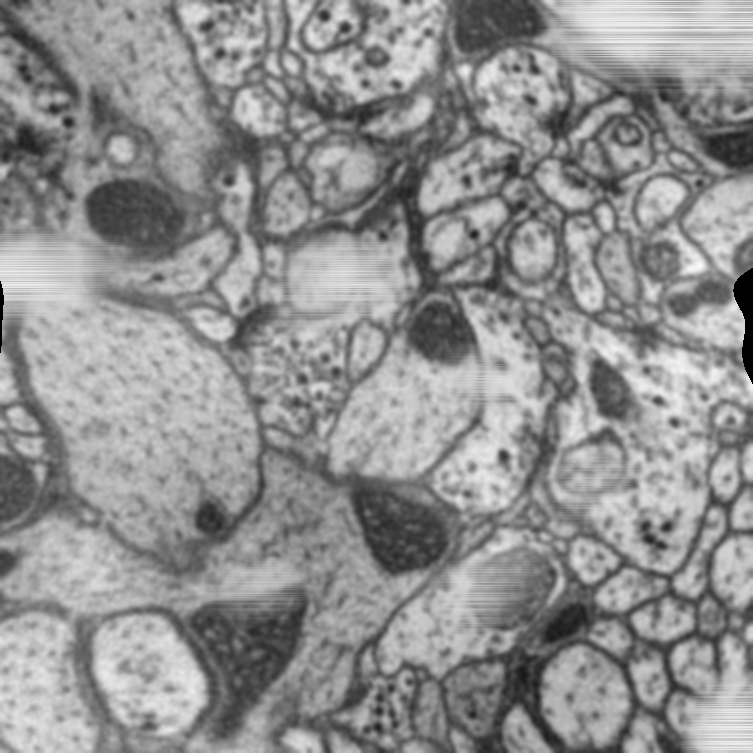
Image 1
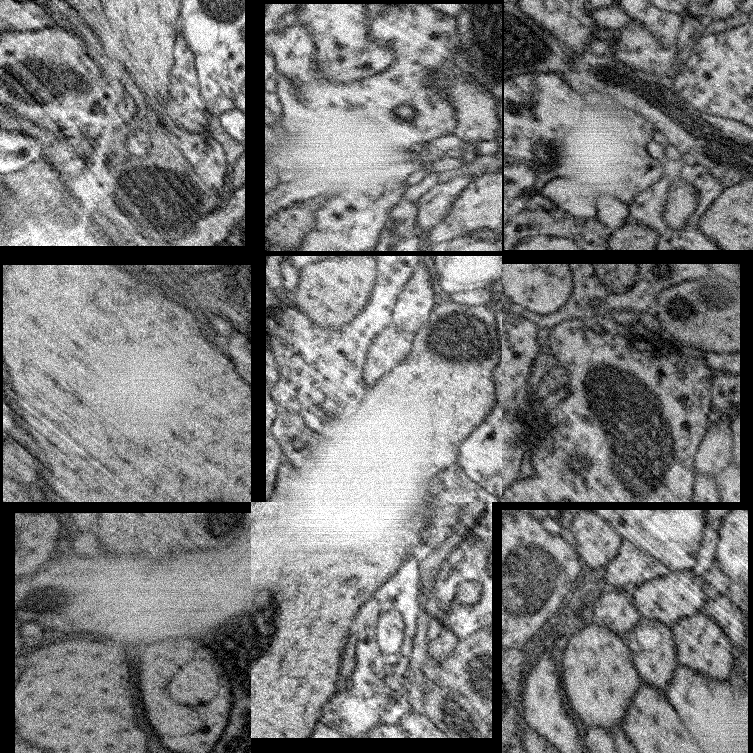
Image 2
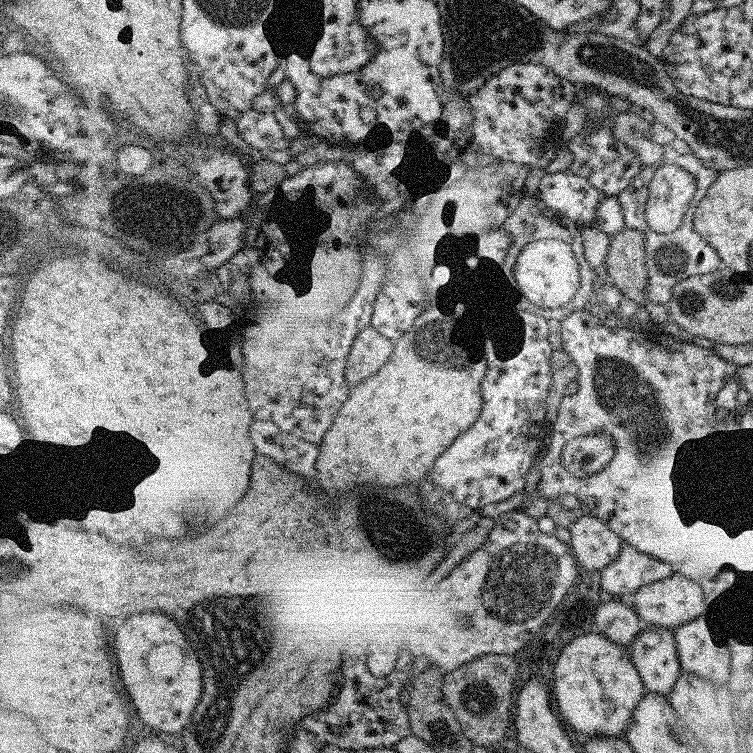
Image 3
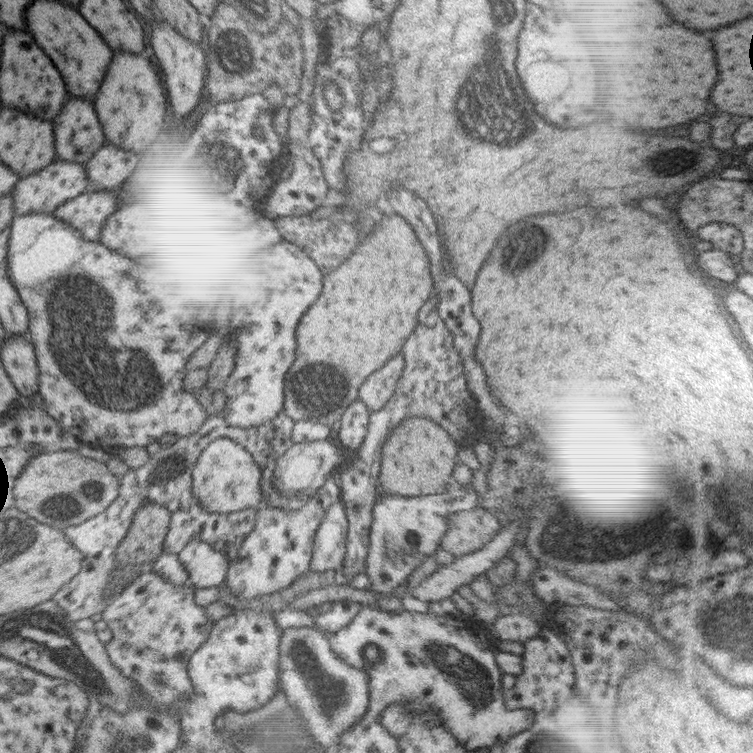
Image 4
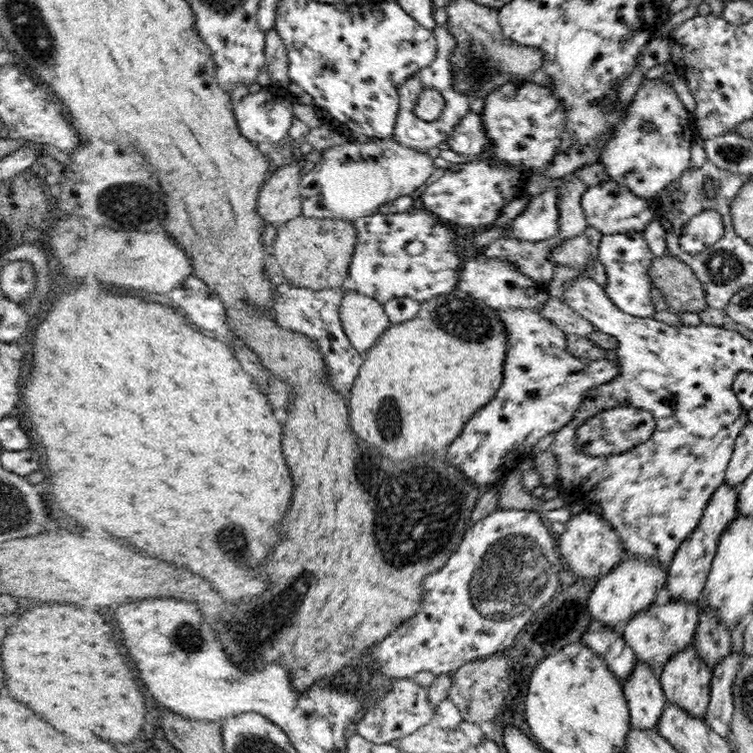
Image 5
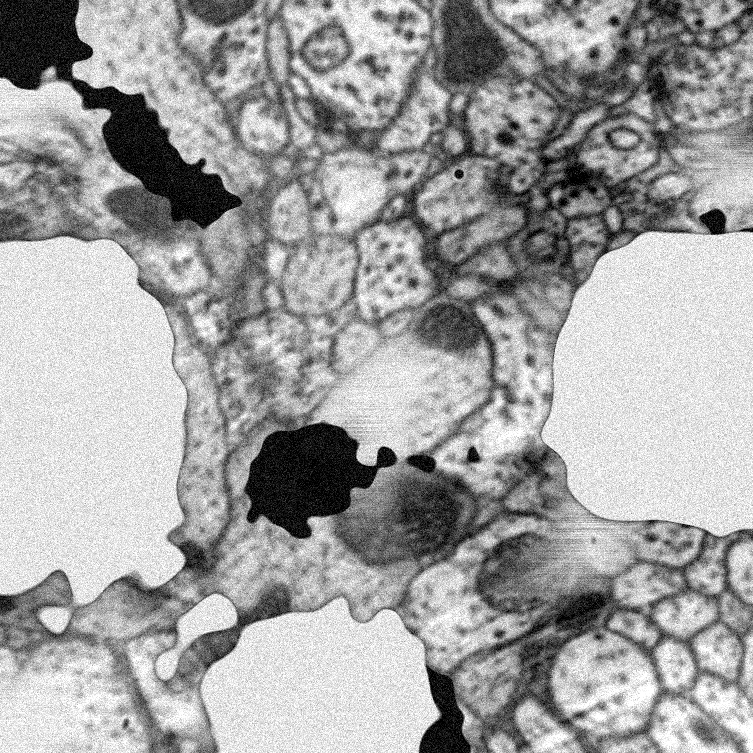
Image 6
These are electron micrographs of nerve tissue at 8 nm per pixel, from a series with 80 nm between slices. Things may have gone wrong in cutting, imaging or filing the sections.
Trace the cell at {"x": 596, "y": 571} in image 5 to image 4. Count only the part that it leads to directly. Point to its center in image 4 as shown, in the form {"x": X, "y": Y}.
{"x": 129, "y": 230}

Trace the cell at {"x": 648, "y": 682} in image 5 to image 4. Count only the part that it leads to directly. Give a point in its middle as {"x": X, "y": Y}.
{"x": 77, "y": 138}

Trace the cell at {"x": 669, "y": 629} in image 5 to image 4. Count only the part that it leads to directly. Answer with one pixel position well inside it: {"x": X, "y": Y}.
{"x": 44, "y": 190}

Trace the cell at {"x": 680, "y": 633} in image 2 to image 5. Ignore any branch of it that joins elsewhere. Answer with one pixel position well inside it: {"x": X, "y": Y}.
{"x": 687, "y": 682}

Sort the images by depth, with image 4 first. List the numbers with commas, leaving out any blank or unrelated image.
4, 2, 3, 1, 6, 5

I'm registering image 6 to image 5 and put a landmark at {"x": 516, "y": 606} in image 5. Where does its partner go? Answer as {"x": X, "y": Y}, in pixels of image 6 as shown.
{"x": 534, "y": 597}

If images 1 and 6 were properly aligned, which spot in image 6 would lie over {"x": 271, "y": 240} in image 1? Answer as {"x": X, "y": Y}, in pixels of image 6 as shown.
{"x": 274, "y": 247}

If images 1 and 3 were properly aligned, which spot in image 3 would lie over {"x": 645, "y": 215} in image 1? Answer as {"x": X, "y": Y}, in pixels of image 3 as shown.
{"x": 657, "y": 214}

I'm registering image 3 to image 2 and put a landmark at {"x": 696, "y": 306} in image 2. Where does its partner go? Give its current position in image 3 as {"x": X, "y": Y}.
{"x": 703, "y": 299}

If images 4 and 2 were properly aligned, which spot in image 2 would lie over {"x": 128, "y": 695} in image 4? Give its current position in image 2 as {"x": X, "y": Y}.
{"x": 637, "y": 90}

